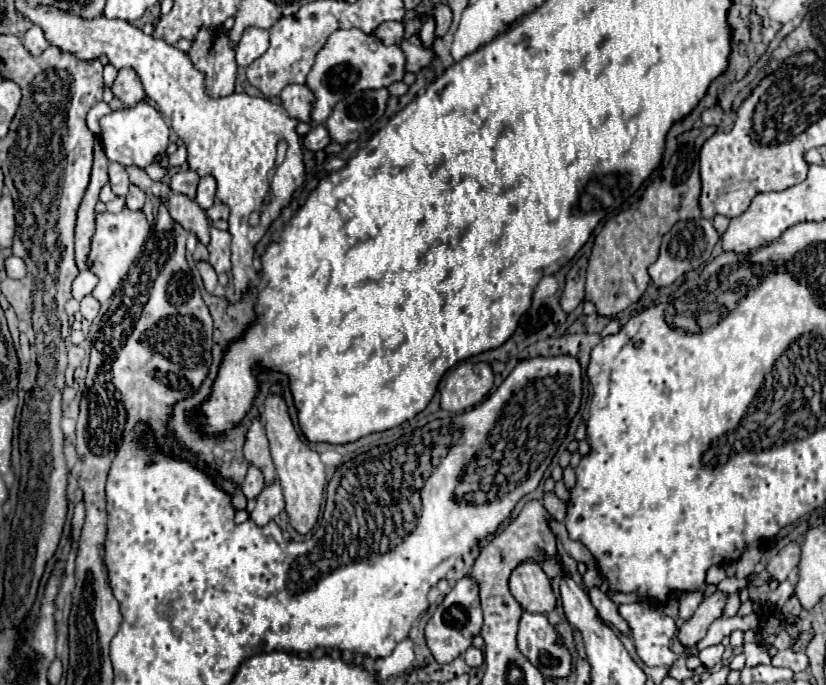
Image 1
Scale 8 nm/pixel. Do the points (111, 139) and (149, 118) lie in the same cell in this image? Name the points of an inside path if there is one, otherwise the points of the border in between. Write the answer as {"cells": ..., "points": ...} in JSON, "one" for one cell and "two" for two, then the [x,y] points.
{"cells":"one","points":[[142,126]]}

